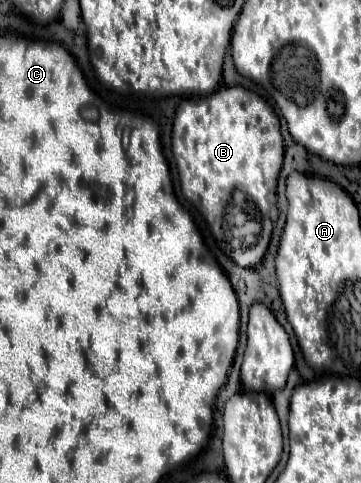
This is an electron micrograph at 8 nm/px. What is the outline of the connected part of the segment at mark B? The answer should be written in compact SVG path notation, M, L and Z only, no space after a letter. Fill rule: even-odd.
M240 85L220 87L208 97L186 99L174 117L172 153L178 165L182 193L204 215L218 247L238 267L254 269L268 249L274 223L280 215L276 207L276 185L284 159L284 143L280 119L274 109L260 95Z

